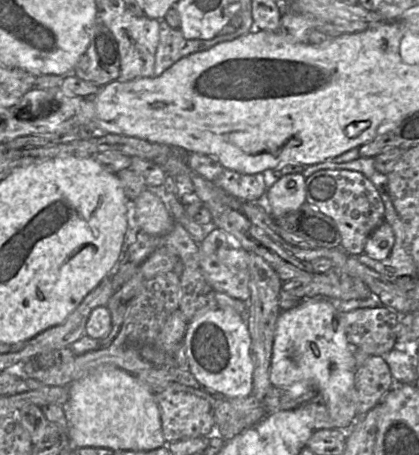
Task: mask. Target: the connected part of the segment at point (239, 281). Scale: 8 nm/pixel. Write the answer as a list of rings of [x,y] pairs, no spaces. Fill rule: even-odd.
[[[216,227],[199,245],[199,263],[208,284],[215,292],[244,302],[250,298],[248,255],[235,237]]]

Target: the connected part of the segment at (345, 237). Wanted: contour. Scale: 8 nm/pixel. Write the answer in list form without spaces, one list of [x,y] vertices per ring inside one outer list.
[[[319,170],[305,182],[306,202],[335,222],[341,236],[341,249],[352,256],[362,255],[371,234],[385,222],[384,203],[373,183],[362,173],[351,170]]]

